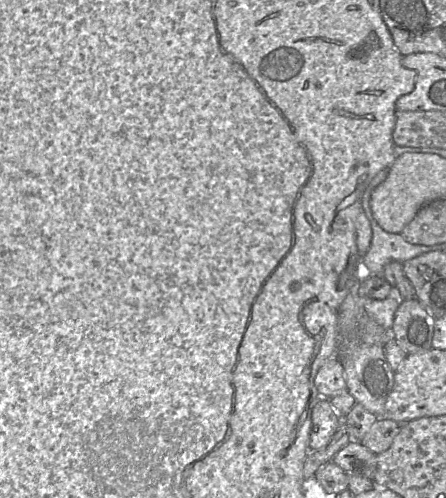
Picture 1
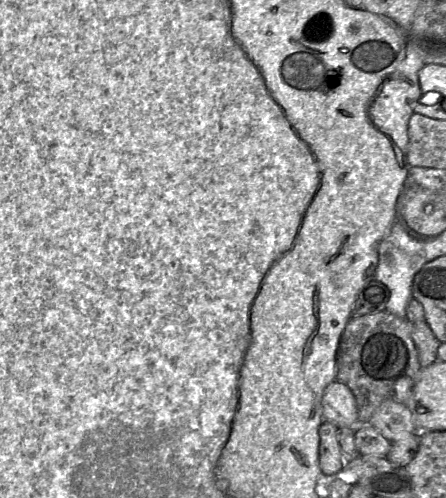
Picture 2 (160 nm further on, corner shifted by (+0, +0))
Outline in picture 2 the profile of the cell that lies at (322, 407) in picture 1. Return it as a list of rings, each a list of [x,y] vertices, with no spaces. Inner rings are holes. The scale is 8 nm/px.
[[[323,420],[319,428],[319,466],[325,476],[338,474],[344,467],[345,458],[338,438],[338,428],[335,424]]]

